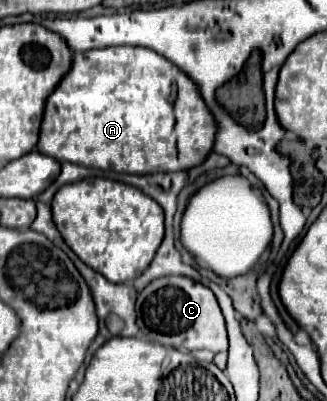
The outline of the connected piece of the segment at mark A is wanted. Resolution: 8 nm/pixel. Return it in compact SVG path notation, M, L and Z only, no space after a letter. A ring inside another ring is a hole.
M113 46L79 52L73 56L71 72L61 80L53 96L47 98L37 150L57 158L59 162L73 162L99 170L127 174L187 172L203 164L213 152L215 136L217 122L197 84L183 70L149 48Z

